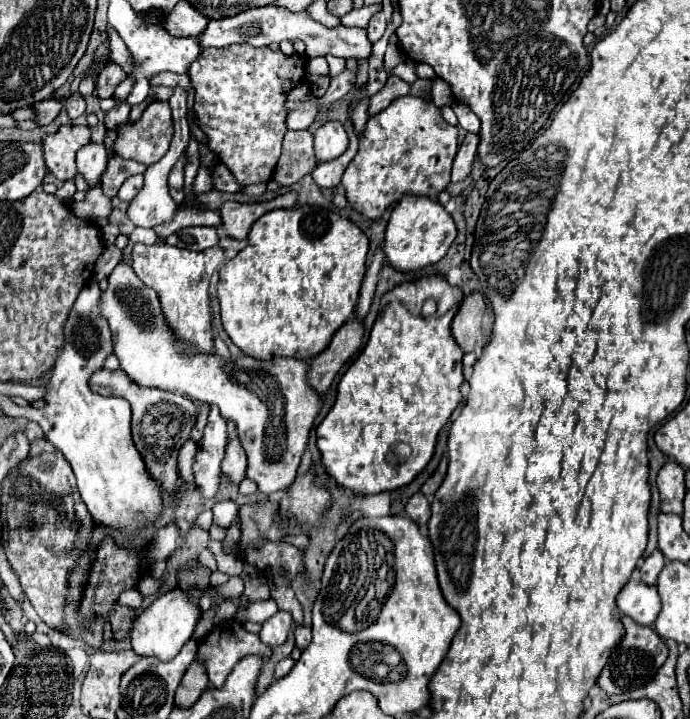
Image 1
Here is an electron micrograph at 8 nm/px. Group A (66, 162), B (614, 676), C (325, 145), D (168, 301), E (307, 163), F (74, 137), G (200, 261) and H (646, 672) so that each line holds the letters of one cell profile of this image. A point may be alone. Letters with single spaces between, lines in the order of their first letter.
A F
B H
C
D G
E

